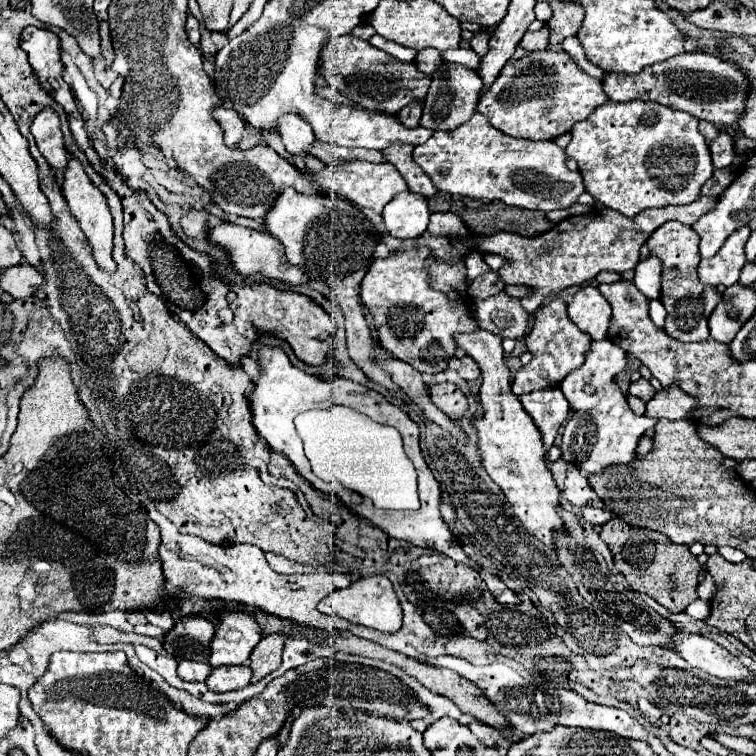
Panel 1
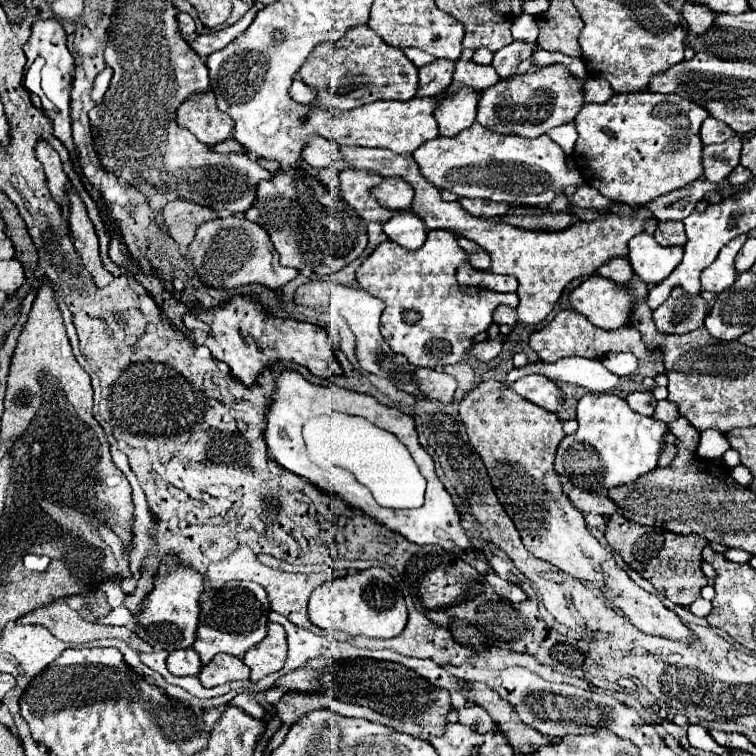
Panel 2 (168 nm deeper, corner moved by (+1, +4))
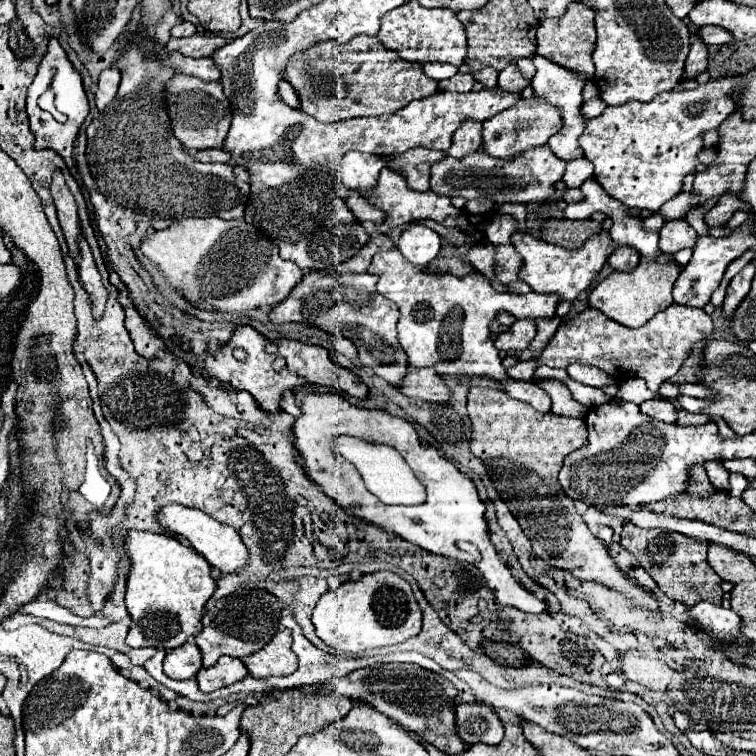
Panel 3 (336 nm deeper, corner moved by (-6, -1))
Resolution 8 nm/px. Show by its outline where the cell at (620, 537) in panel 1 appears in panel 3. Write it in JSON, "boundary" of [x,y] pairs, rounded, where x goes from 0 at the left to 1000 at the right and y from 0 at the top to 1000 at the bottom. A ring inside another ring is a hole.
{"boundary":[[[827,692],[821,702],[821,724],[840,734],[845,747],[864,763],[872,779],[890,795],[901,795],[909,803],[917,803],[925,795],[938,795],[954,800],[956,779],[954,763],[935,745],[938,716],[925,716],[901,705],[874,702],[874,700],[851,700],[837,692]]]}

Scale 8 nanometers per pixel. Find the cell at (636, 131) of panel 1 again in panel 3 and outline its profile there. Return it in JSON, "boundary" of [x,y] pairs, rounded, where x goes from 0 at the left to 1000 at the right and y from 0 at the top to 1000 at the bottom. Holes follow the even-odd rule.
{"boundary":[[[964,104],[925,112],[914,120],[888,120],[874,123],[858,136],[832,134],[819,142],[803,142],[792,155],[776,160],[774,173],[766,181],[766,192],[774,200],[774,210],[787,218],[787,239],[816,266],[837,276],[869,279],[880,266],[898,258],[909,231],[919,229],[925,218],[925,200],[930,197],[930,176],[948,171],[972,144],[967,134],[967,120],[983,118]]]}

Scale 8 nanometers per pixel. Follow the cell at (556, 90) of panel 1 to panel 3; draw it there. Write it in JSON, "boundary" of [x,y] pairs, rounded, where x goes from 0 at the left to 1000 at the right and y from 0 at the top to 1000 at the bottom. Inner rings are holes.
{"boundary":[[[710,126],[687,128],[687,134],[679,142],[639,160],[639,197],[652,208],[676,210],[679,205],[692,202],[702,194],[721,192],[724,184],[734,179],[742,168],[745,168],[742,147],[734,139],[729,139],[721,128],[710,128]]]}

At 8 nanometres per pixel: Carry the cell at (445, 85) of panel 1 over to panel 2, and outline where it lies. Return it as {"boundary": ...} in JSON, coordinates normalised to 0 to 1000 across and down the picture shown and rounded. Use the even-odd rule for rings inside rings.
{"boundary":[[[611,116],[603,127],[582,132],[577,143],[577,159],[582,167],[582,180],[606,180],[611,172],[622,169],[630,159],[632,124],[624,116]]]}

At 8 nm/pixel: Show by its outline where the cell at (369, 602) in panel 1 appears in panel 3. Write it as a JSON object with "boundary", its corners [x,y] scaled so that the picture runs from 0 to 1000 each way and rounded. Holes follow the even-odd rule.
{"boundary":[[[499,755],[480,761],[475,769],[456,769],[443,782],[433,782],[417,800],[414,827],[435,856],[475,864],[549,843],[557,835],[557,806],[533,763],[517,755]]]}

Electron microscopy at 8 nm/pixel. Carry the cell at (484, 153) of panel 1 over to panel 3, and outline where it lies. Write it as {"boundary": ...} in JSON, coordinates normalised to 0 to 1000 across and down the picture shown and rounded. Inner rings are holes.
{"boundary":[[[726,192],[705,194],[694,202],[687,202],[679,210],[657,210],[631,197],[612,210],[589,205],[583,213],[570,218],[570,253],[589,261],[612,261],[612,263],[649,263],[655,269],[710,269],[718,271],[734,258],[734,242],[742,239],[747,229],[747,213],[739,210]]]}

